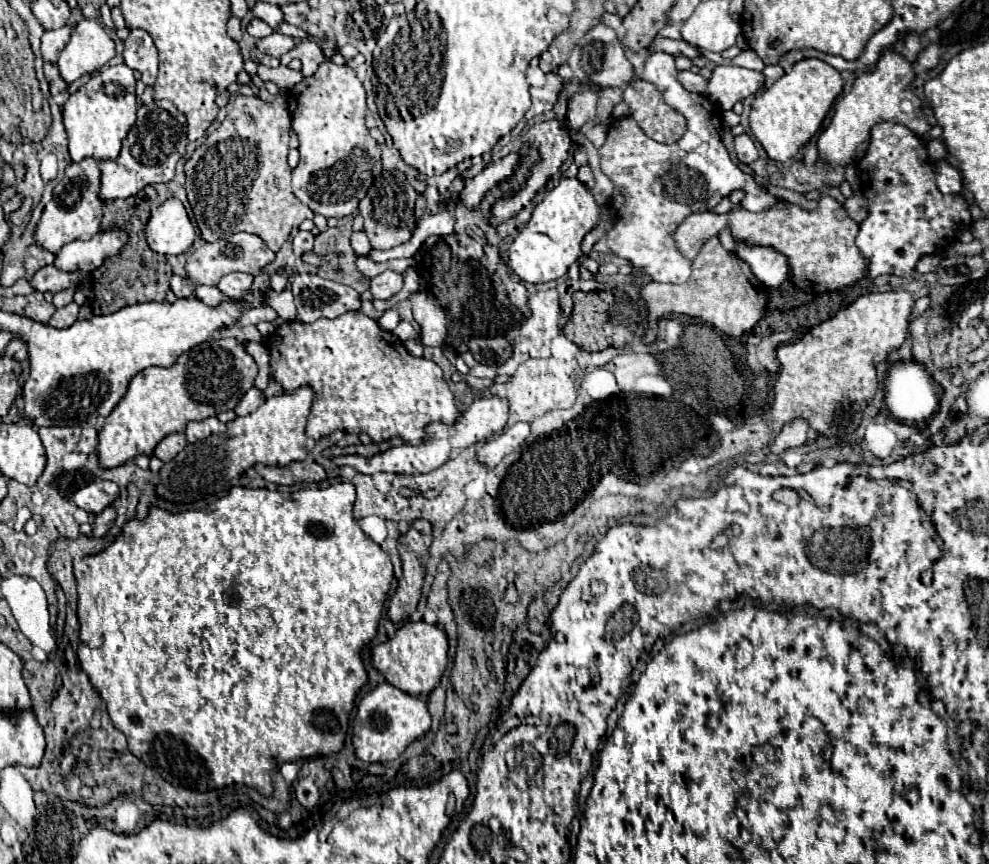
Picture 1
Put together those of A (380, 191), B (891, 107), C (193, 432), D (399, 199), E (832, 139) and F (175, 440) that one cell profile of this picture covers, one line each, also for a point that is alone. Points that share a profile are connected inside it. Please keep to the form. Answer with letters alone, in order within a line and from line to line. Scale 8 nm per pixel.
A D
B E
C
F

